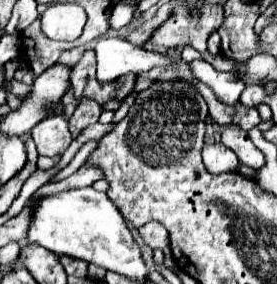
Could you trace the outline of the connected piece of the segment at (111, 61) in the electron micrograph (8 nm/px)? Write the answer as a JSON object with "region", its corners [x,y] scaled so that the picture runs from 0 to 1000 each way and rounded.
{"region":[[[440,134],[354,141],[347,155],[354,211],[354,282],[404,289],[462,254],[534,254],[556,232],[614,239],[614,197],[585,183],[542,183],[527,169],[484,162]]]}

